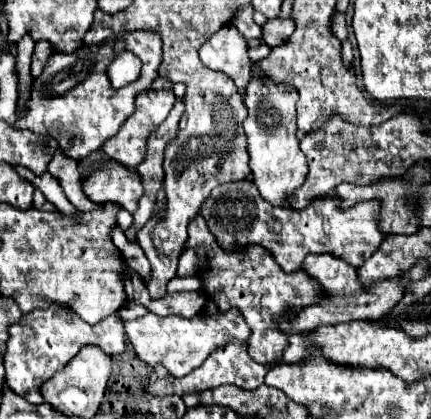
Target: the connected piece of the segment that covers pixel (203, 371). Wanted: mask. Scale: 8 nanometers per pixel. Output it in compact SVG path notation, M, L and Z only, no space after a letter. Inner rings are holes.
M231 340L225 344L225 348L215 350L199 368L195 368L195 372L191 372L183 378L155 378L155 380L153 378L155 376L151 376L151 380L145 384L145 390L149 394L179 394L179 396L183 396L183 394L215 388L221 384L235 384L235 386L245 388L245 390L255 390L259 384L263 384L265 364L259 364L249 356L245 342Z

